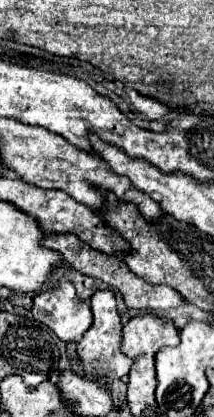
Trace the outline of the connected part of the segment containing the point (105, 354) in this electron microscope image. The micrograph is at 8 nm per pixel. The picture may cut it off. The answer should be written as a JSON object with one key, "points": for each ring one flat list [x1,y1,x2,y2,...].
{"points":[[96,291,92,295,92,313,94,313,94,323,92,327,84,333,82,341,78,343,78,357,82,361,84,373,90,379,98,377,108,377,108,379,124,379,132,367,132,359,126,357,120,349,122,341,122,321,116,309,116,297,114,291]]}

